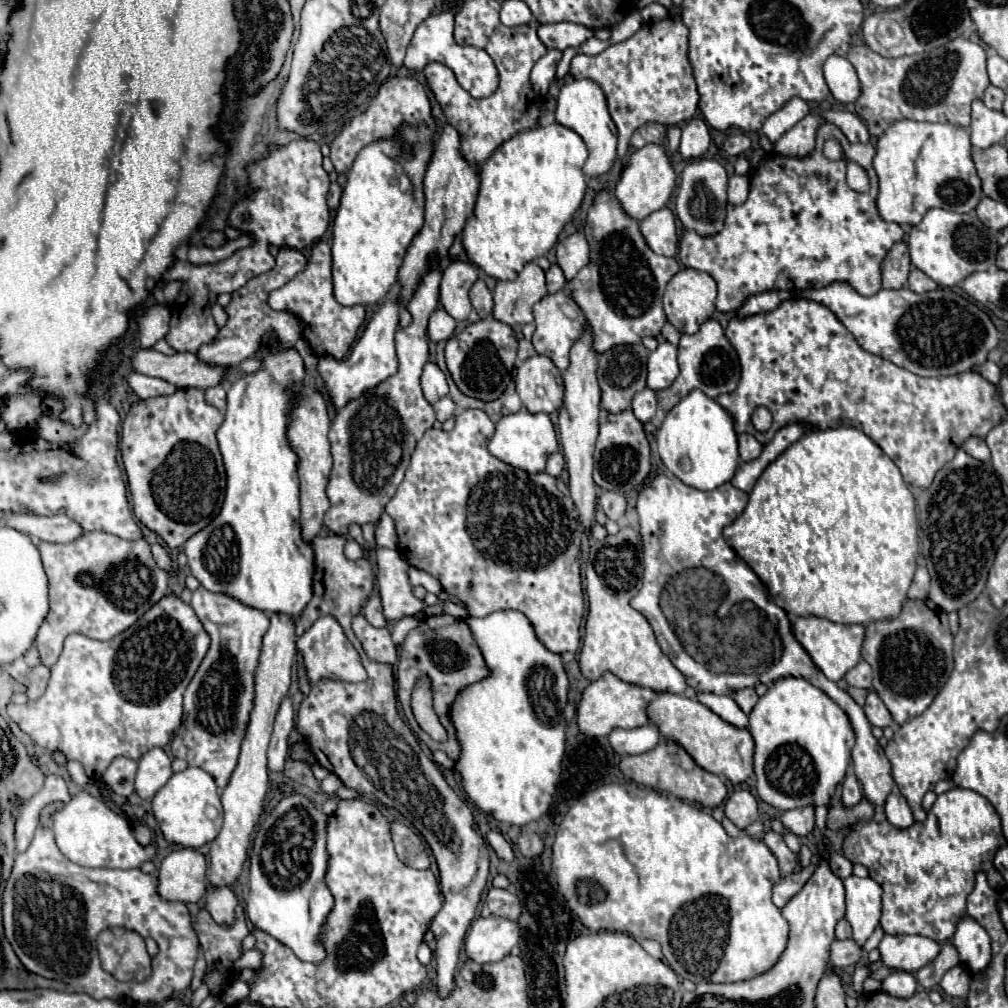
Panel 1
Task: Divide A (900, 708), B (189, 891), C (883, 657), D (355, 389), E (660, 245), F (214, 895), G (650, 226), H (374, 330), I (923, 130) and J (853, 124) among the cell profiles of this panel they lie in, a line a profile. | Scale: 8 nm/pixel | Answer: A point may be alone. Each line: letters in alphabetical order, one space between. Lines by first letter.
A C
B
D H
E G
F
I
J

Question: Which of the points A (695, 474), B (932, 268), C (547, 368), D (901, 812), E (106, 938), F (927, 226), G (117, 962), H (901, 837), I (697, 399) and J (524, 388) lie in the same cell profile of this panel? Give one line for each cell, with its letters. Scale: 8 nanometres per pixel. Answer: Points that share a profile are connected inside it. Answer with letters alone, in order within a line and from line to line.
A I
B F
C J
D
E G
H

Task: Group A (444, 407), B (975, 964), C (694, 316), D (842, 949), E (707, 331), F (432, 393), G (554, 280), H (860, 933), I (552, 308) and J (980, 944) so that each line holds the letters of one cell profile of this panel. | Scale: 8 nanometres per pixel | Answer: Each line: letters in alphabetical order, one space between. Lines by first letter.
A
B J
C
D
E
F
G
H
I

